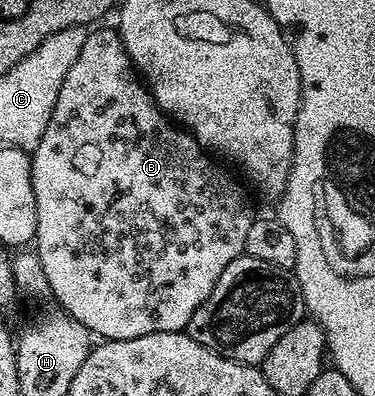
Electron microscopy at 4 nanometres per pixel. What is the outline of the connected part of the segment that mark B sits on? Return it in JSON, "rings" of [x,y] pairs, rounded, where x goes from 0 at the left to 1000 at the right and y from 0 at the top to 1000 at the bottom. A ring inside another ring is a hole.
{"rings":[[[253,66],[232,86],[224,116],[213,121],[213,144],[203,144],[192,174],[181,174],[181,194],[171,194],[171,215],[160,215],[160,245],[149,245],[149,265],[139,275],[139,295],[128,295],[117,346],[107,346],[96,376],[80,391],[85,487],[96,487],[88,621],[107,649],[107,669],[117,669],[117,699],[133,722],[133,745],[155,763],[147,768],[235,828],[243,848],[280,861],[384,851],[440,836],[493,838],[512,790],[555,750],[555,740],[565,740],[565,720],[576,720],[587,689],[597,689],[603,672],[653,636],[661,578],[672,578],[683,543],[667,535],[667,513],[643,467],[587,414],[557,402],[563,394],[552,374],[504,331],[456,306],[411,263],[411,247],[349,159],[312,76],[301,66],[272,66]]]}

